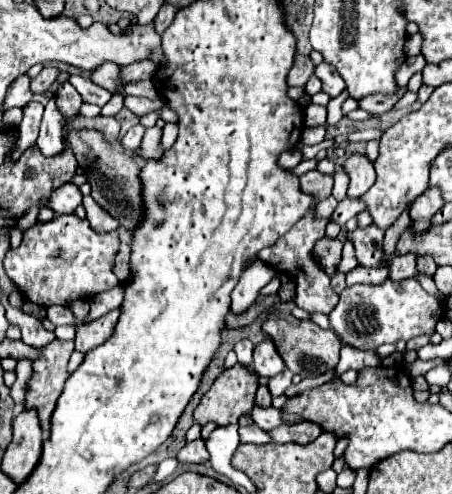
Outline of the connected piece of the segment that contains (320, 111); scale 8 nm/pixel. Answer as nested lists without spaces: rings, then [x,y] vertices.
[[[310,103],[310,105],[306,105],[306,109],[304,109],[304,125],[306,125],[306,127],[326,125],[326,115],[328,115],[326,107]]]

